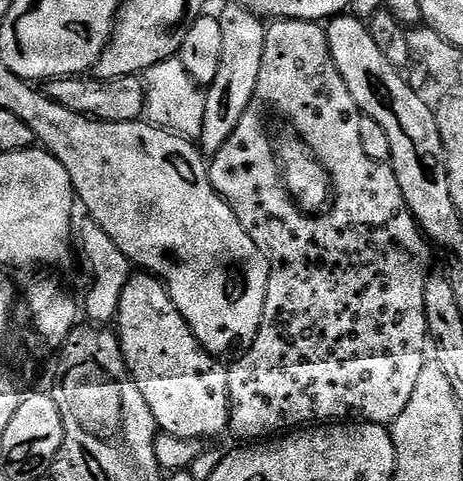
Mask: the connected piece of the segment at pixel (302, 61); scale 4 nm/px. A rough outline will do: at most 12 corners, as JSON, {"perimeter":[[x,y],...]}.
{"perimeter":[[313,20],[258,103],[331,178],[308,214],[258,110],[213,190],[267,259],[230,435],[390,426],[429,360],[432,245]]}

